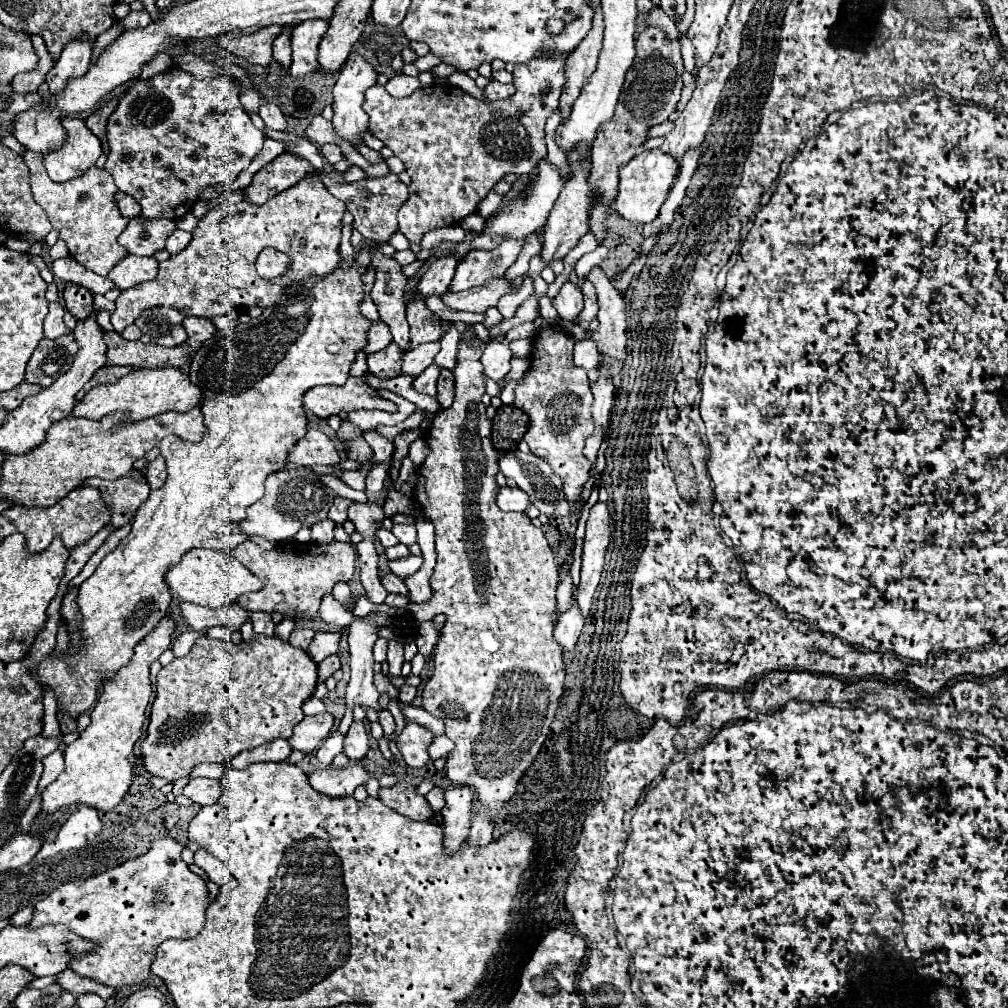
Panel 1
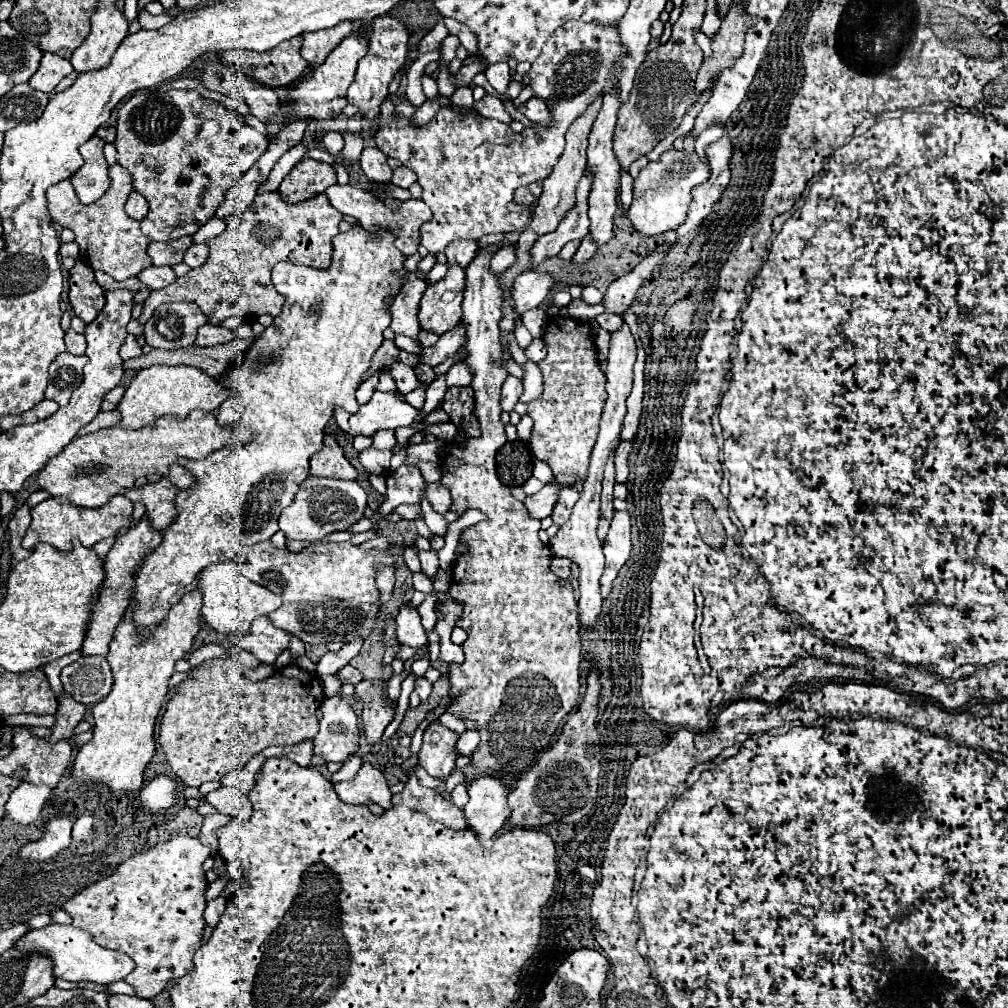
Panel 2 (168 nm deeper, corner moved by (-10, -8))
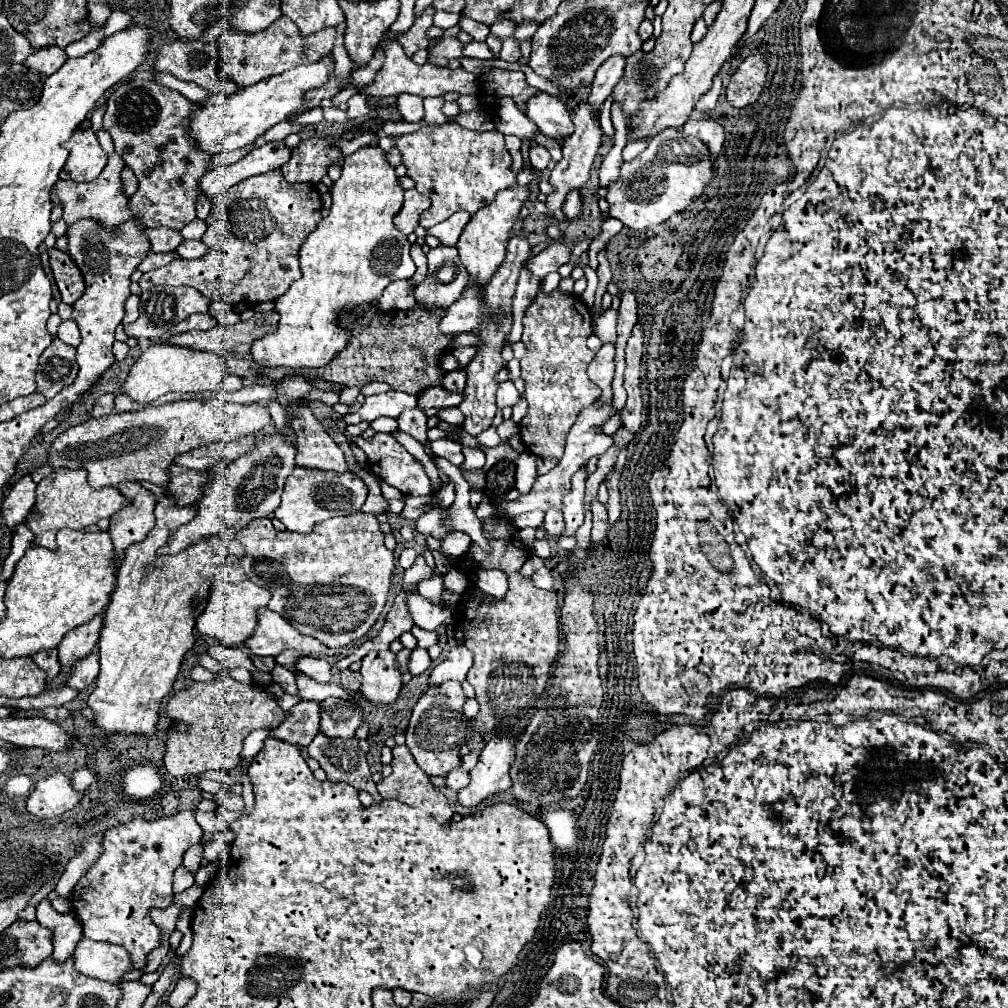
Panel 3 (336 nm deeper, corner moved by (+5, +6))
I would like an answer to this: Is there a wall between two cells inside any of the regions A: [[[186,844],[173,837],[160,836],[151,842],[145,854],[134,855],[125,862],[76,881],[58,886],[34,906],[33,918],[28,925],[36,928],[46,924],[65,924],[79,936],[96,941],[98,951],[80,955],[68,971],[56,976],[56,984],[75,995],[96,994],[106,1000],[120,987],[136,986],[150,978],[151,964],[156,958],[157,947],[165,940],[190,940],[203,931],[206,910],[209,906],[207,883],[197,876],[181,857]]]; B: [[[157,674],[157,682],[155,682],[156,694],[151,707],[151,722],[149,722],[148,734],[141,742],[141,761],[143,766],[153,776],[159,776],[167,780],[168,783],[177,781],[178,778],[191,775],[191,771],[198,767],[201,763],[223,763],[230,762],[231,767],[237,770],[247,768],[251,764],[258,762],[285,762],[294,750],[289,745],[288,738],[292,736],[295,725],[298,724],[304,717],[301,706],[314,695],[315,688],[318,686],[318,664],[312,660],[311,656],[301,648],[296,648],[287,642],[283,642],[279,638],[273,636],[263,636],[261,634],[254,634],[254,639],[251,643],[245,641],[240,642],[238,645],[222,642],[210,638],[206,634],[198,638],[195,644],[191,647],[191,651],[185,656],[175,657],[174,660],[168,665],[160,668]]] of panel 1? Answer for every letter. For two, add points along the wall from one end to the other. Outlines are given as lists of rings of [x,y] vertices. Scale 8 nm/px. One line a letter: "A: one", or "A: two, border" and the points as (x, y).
A: two, border (70, 969), (76, 971), (81, 976), (95, 979), (116, 989)
B: two, border (287, 739), (277, 738), (269, 743), (262, 743), (255, 747), (244, 749), (232, 761)

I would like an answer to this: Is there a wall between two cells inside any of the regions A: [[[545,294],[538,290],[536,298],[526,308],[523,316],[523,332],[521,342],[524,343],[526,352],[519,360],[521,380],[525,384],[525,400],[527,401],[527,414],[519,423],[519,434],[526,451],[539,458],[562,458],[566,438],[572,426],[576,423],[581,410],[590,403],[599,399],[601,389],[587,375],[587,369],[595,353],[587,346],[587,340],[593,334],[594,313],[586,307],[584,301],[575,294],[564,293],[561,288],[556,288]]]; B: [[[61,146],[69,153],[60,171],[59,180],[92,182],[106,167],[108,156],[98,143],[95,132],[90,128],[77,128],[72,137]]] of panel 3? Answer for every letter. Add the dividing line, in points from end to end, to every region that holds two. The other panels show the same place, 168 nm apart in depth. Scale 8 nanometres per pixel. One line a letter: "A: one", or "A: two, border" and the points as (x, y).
A: one
B: one

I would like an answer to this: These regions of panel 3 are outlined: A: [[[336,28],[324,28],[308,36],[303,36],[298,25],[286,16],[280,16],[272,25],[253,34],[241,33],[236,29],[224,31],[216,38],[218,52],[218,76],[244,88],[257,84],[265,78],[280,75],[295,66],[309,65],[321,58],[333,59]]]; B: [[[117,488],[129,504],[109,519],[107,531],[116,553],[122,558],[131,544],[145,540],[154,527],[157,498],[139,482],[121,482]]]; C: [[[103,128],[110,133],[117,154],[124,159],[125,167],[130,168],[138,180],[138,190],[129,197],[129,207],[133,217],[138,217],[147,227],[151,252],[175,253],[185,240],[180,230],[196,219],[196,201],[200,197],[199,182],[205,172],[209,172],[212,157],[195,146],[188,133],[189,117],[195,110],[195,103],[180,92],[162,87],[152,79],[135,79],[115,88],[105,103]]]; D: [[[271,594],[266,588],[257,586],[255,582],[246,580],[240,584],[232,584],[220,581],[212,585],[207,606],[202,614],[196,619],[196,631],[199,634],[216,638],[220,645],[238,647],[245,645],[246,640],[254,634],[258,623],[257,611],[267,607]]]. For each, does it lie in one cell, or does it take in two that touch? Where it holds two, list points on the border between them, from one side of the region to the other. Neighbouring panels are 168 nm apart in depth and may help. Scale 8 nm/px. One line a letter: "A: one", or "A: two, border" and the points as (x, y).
A: one
B: one
C: two, border (147, 228), (165, 226), (179, 231)
D: one

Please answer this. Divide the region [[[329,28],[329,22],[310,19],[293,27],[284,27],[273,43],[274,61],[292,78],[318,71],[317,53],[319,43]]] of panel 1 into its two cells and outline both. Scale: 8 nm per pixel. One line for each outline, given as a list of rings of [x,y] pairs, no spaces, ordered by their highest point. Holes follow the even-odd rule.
[[[310,19],[291,27],[292,64],[288,75],[291,75],[292,78],[301,78],[318,71],[319,43],[328,28],[329,22],[322,19]]]
[[[284,27],[281,33],[273,43],[272,54],[274,61],[280,64],[283,71],[288,71],[292,64],[292,51],[290,47],[291,27]]]

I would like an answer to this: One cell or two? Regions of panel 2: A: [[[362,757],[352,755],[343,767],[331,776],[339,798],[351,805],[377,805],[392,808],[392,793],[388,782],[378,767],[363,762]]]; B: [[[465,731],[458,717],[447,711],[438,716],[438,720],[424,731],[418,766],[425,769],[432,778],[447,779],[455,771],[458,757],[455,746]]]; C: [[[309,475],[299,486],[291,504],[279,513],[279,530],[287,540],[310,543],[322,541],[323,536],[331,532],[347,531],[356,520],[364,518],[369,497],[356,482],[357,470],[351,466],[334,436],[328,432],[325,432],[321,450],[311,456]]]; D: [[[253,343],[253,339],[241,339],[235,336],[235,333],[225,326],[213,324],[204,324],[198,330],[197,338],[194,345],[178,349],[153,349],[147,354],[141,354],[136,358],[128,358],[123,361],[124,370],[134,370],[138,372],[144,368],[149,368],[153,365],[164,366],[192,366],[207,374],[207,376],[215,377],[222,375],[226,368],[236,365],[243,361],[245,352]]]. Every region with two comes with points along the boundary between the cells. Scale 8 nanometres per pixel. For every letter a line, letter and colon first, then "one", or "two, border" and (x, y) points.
A: two, border (364, 762), (350, 778), (338, 781), (334, 785)
B: two, border (436, 722), (450, 728), (459, 735)
C: two, border (310, 475), (333, 477), (355, 481)
D: two, border (236, 337), (230, 341), (211, 346), (194, 345)

